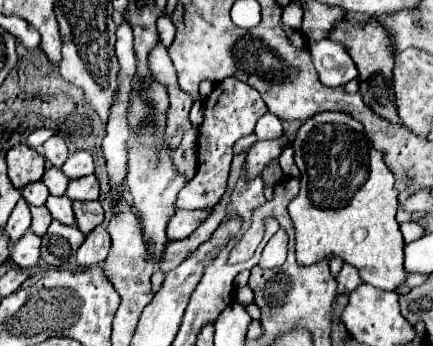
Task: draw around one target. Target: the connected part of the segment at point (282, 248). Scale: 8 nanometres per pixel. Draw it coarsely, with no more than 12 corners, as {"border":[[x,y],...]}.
{"border":[[278,229],[266,243],[260,269],[276,269],[286,261],[288,235]]}

